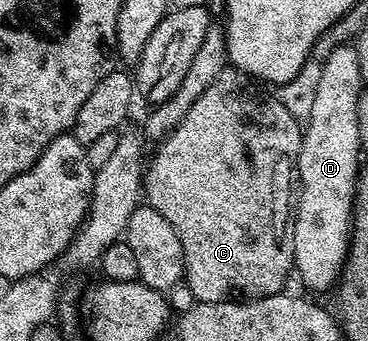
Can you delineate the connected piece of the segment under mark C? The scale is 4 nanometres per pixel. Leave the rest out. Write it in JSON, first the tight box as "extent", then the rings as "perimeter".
{"extent":[144,68,303,302],"perimeter":[[[227,68],[212,80],[212,84],[200,95],[200,100],[188,108],[184,120],[176,124],[174,131],[157,143],[158,151],[153,151],[148,165],[144,170],[144,198],[145,201],[172,228],[176,228],[176,236],[180,236],[180,244],[184,248],[184,286],[190,289],[194,302],[233,302],[235,300],[249,300],[251,298],[267,298],[273,294],[281,294],[287,289],[286,281],[292,278],[294,270],[294,223],[292,221],[292,183],[296,178],[296,163],[298,153],[302,147],[303,127],[292,118],[290,112],[281,100],[273,93],[265,94],[263,87],[243,70]]]}

